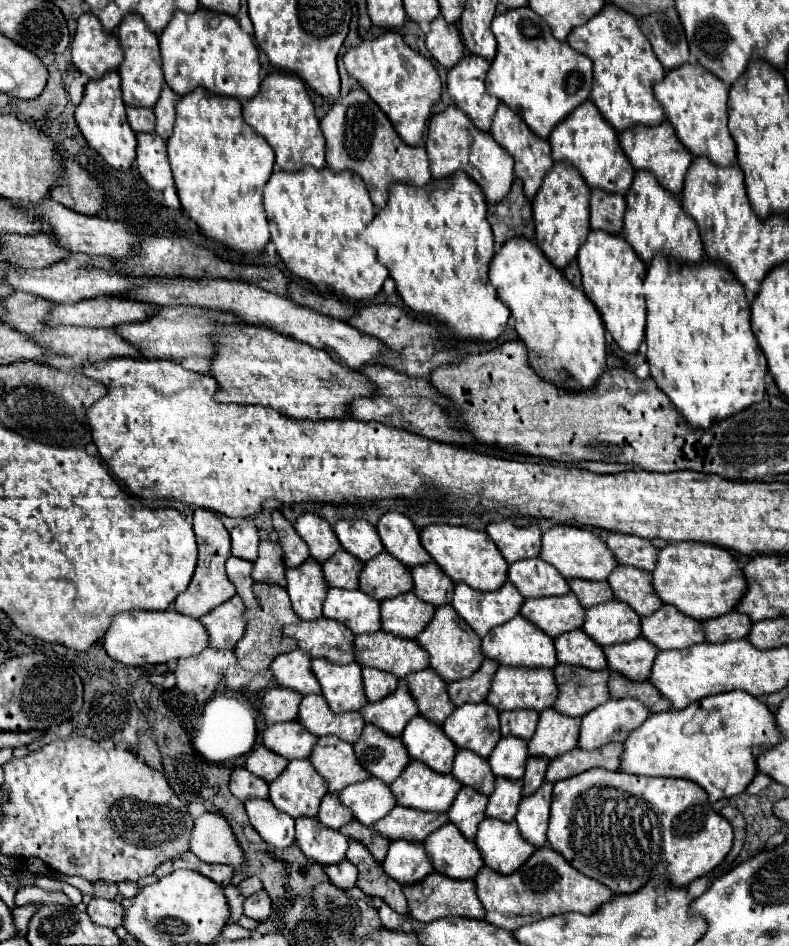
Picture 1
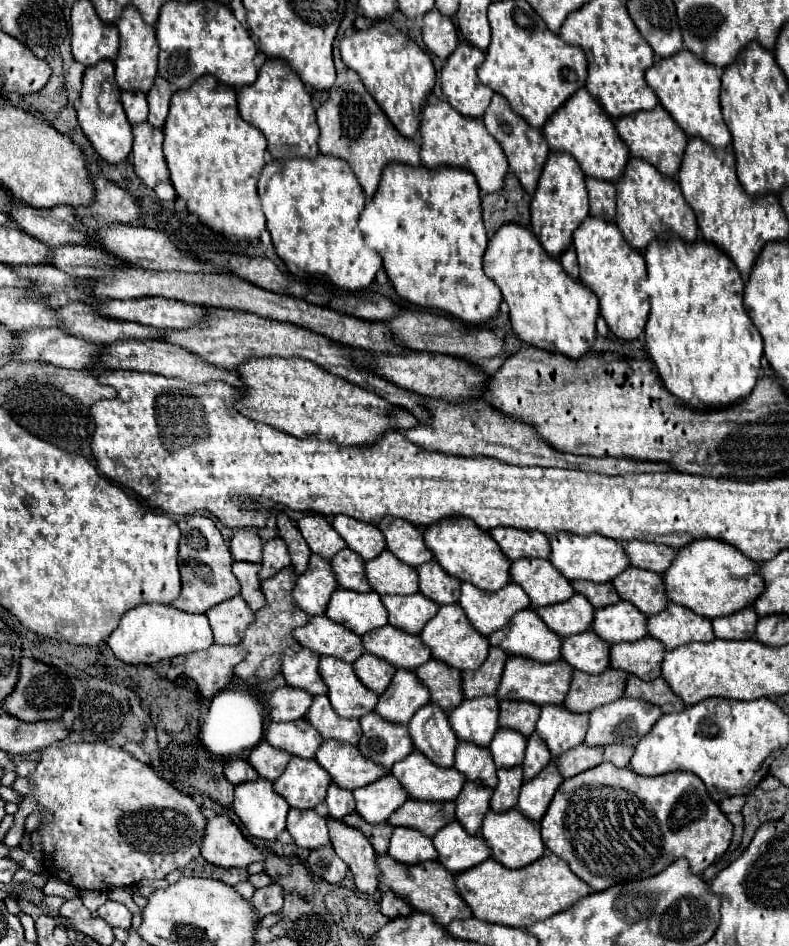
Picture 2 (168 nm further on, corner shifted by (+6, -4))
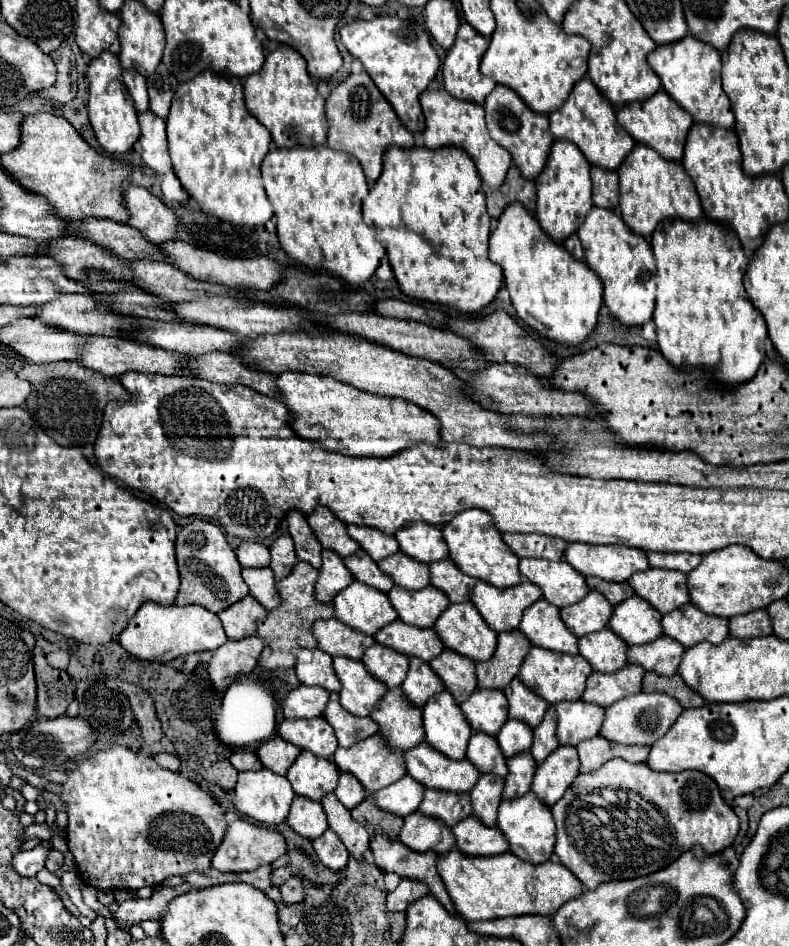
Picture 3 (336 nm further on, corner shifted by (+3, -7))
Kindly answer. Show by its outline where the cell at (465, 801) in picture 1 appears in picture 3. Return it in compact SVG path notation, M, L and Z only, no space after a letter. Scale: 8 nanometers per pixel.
M482 775L470 791L472 815L478 817L484 825L496 827L496 811L502 801L504 779L496 775Z

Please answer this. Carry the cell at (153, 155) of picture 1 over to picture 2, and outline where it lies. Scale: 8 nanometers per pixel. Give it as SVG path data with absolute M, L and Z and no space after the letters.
M147 122L133 126L133 168L149 188L169 180L169 168L163 156L163 130Z

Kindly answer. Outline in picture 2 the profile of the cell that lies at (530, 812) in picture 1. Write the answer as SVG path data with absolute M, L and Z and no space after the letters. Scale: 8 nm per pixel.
M555 758L529 782L525 782L521 786L521 796L519 796L519 804L517 808L529 818L539 822L543 818L543 814L547 812L547 806L555 794L555 790L559 788L559 784L565 778L561 776L561 772L557 770Z

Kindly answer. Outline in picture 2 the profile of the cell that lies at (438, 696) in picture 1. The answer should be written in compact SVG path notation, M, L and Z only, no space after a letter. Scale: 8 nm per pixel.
M431 658L423 668L415 670L421 682L431 692L431 702L439 704L447 714L451 714L463 702L461 688L461 672L451 668L449 664Z

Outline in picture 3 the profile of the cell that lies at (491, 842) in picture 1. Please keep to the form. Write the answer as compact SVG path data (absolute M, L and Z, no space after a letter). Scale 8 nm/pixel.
M534 793L502 801L498 807L498 829L504 833L510 853L514 853L522 861L538 865L548 861L550 855L554 853L554 841L556 841L554 819L550 809L546 809L544 803L538 803L538 797L534 797Z

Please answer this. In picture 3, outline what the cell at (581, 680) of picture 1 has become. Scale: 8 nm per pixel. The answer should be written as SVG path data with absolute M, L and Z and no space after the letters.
M626 665L624 669L618 669L614 673L592 673L586 681L586 691L582 695L582 701L594 703L598 707L610 707L618 699L624 699L628 695L642 691L642 667L638 665Z

